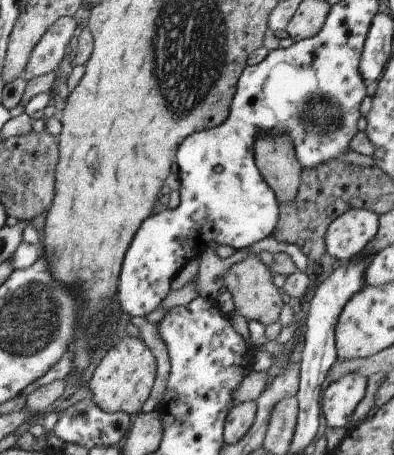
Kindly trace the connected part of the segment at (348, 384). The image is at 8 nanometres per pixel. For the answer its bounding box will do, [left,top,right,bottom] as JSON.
[321,373,367,428]

